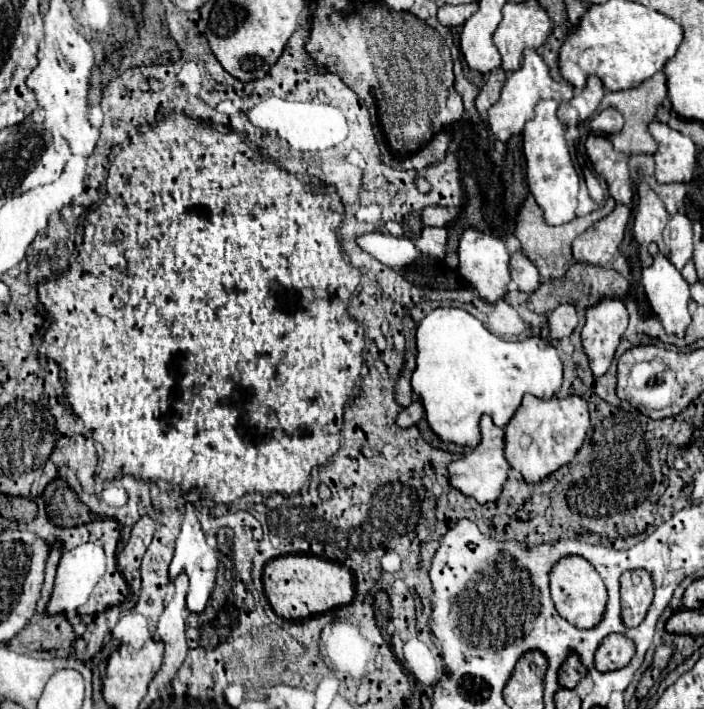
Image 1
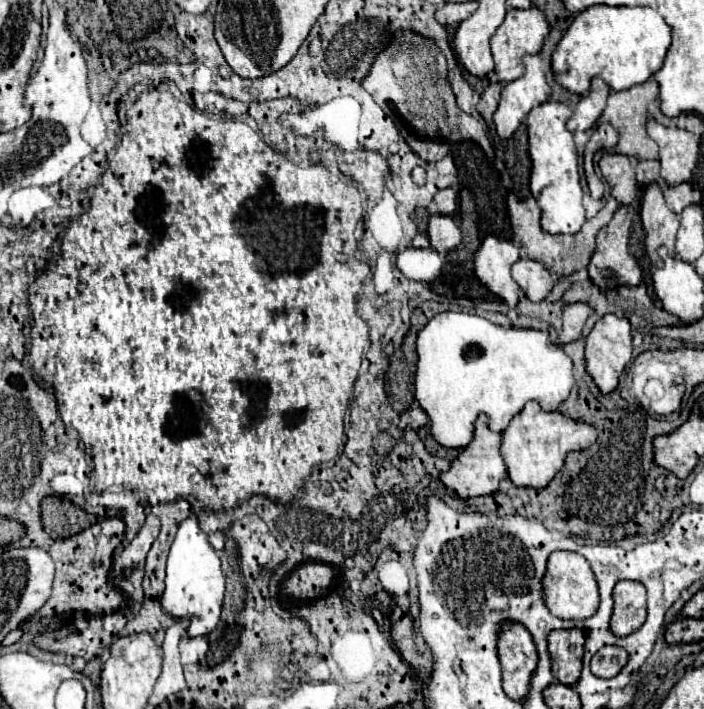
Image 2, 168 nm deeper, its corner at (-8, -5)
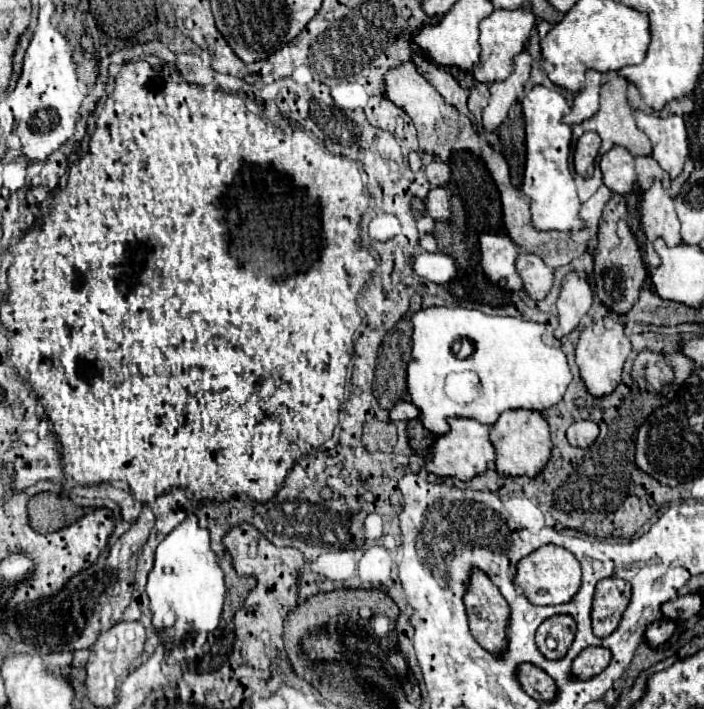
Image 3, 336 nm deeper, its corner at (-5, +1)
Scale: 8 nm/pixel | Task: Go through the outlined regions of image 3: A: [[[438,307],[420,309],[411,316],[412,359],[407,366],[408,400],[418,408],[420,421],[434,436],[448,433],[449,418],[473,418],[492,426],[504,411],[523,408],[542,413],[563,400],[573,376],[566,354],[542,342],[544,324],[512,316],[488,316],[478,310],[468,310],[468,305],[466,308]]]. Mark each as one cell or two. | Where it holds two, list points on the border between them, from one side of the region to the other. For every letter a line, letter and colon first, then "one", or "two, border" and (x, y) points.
A: one

